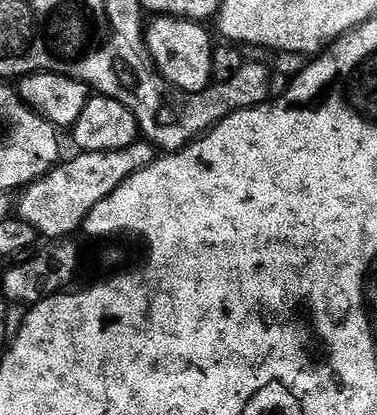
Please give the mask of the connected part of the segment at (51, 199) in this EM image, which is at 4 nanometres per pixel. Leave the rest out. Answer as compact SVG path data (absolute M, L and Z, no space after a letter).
M139 141L128 145L128 149L92 153L83 151L75 154L75 159L67 158L53 167L47 175L27 186L22 200L17 200L16 215L23 224L32 226L43 240L55 241L73 236L73 231L83 230L88 213L104 201L116 189L128 181L140 169L152 165L156 158L154 144Z

